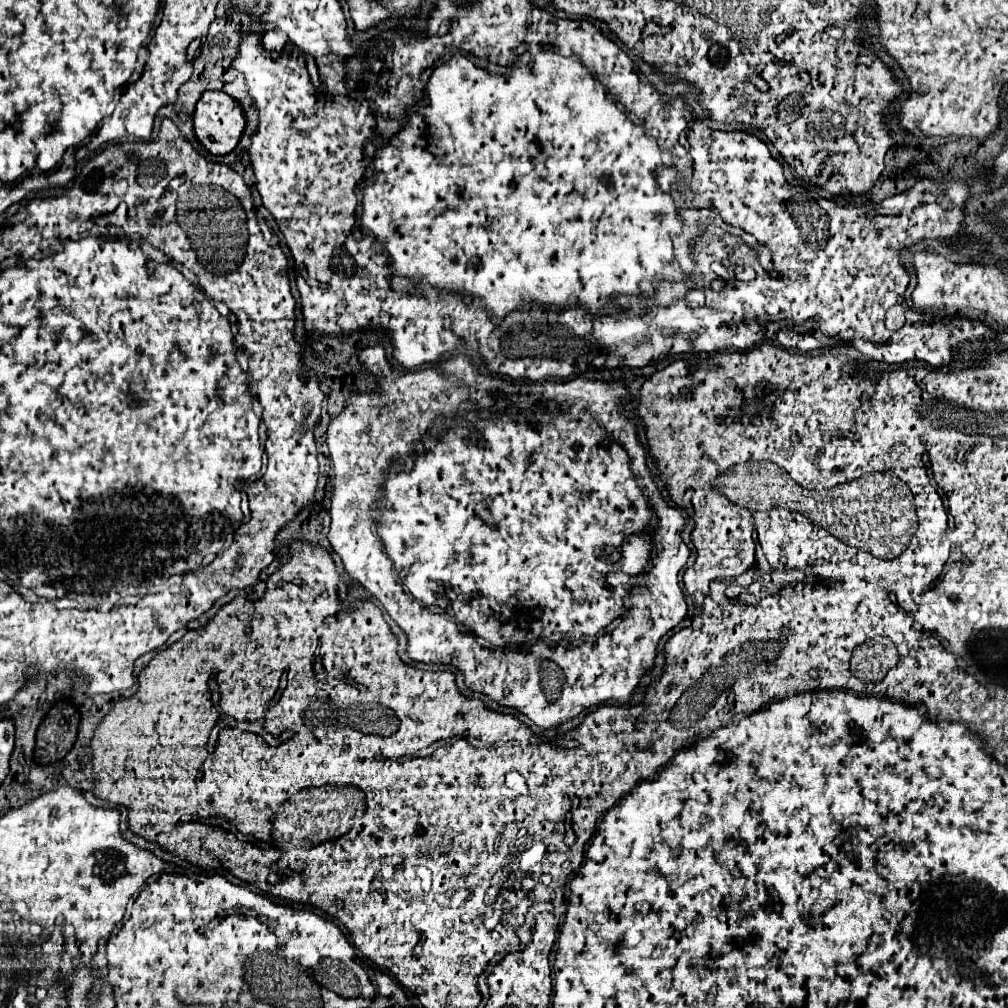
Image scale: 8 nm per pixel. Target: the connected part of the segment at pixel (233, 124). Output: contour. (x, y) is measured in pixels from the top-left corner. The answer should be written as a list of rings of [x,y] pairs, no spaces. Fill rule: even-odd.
[[[204,91],[196,103],[196,139],[214,155],[226,155],[236,147],[244,123],[240,105],[224,91]]]

